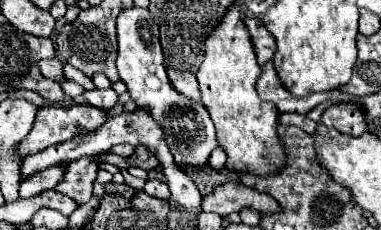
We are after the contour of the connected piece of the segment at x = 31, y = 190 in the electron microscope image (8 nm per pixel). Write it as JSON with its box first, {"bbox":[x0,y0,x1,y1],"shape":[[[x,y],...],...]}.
{"bbox":[21,167,63,197],"shape":[[[61,167],[43,169],[41,173],[35,173],[33,177],[27,177],[21,181],[21,197],[33,197],[47,189],[53,189],[61,181],[61,177],[63,177]]]}

